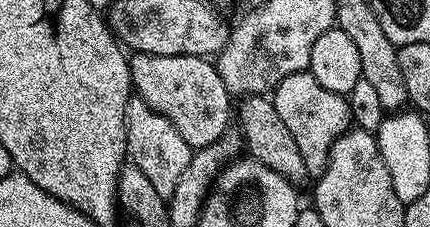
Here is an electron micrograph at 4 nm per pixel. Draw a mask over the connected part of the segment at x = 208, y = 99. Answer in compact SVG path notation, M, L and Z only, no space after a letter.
M135 51L129 56L130 86L133 94L156 113L168 117L176 125L176 133L184 137L191 149L212 145L227 134L232 123L232 96L220 81L217 66L201 55L160 57L156 53Z

